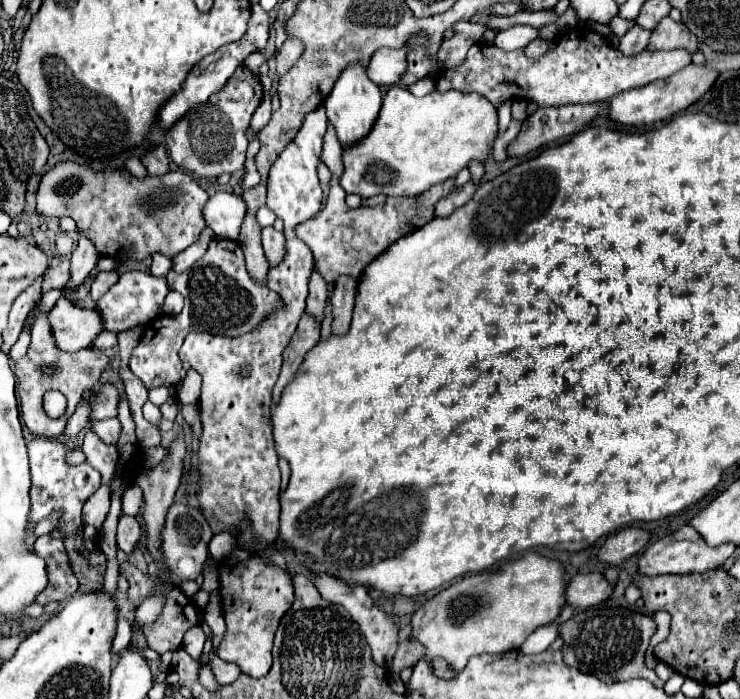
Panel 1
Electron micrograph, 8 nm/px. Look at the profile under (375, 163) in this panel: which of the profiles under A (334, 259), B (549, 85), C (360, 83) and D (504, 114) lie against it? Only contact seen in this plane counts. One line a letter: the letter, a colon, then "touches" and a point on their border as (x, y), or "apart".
A: touches (421, 192)
B: touches (467, 92)
C: touches (370, 129)
D: touches (497, 121)

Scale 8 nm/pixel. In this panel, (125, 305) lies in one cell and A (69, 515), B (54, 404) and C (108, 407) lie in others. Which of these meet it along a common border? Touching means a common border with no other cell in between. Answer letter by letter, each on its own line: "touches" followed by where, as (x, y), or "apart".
A: apart
B: apart
C: apart

